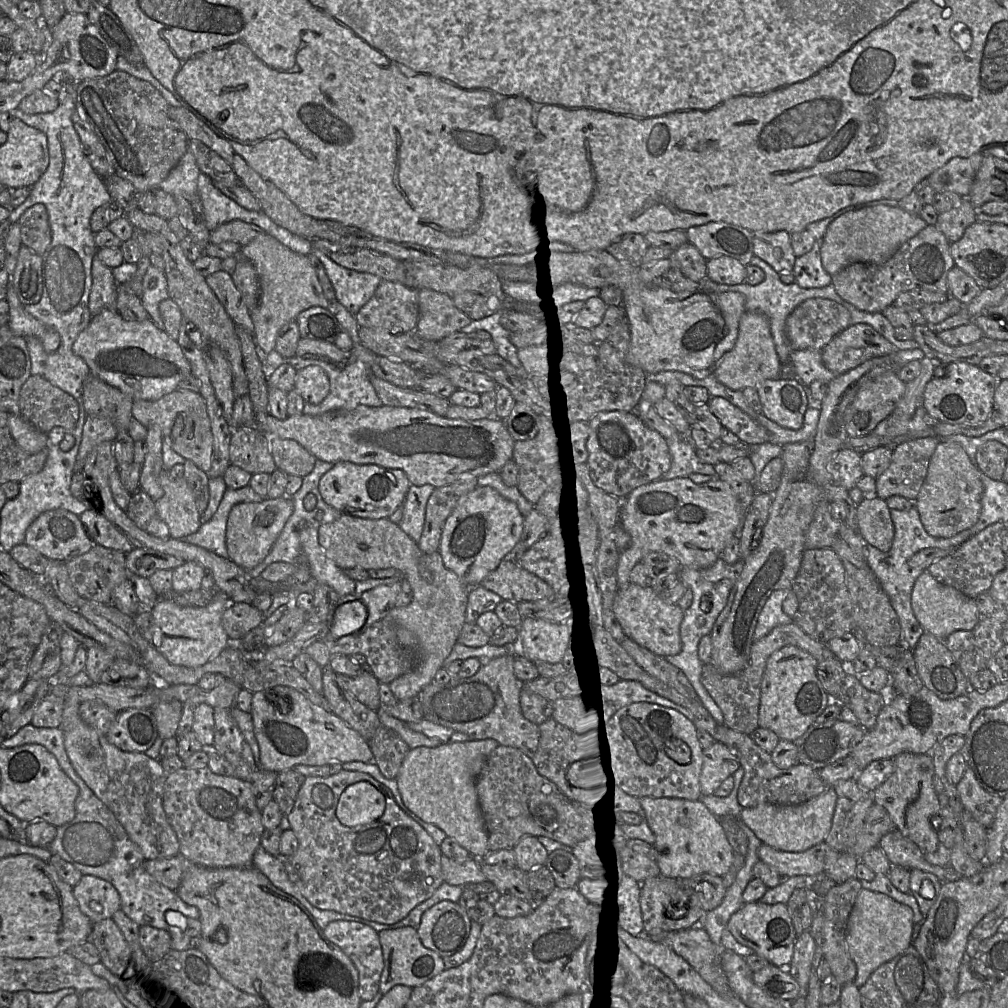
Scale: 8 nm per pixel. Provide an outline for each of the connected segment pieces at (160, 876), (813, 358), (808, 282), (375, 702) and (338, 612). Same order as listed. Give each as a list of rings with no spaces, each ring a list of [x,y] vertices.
[[[180,853],[170,858],[156,858],[145,861],[146,871],[153,876],[162,885],[171,890],[179,887],[184,873],[191,867],[196,865],[186,859]]]
[[[793,350],[790,354],[792,374],[804,385],[810,385],[816,380],[833,380],[836,374],[826,368],[822,361],[821,350]]]
[[[815,240],[812,249],[796,257],[793,274],[795,282],[802,288],[822,288],[832,283],[832,276],[821,262],[821,241]]]
[[[368,668],[362,669],[361,673],[354,677],[336,674],[336,680],[367,708],[374,711],[380,709],[382,705],[379,698],[380,682]]]
[[[351,601],[331,609],[327,616],[326,635],[322,640],[337,640],[358,631],[365,623],[367,609],[360,601]]]

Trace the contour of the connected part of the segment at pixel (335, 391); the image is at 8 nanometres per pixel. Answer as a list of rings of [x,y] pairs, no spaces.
[[[275,350],[268,354],[264,354],[260,351],[260,359],[265,369],[266,378],[268,377],[268,371],[274,370],[282,364],[290,364],[296,370],[312,365],[319,366],[324,370],[330,382],[329,394],[319,404],[310,404],[305,402],[303,407],[303,413],[305,415],[317,416],[337,410],[350,411],[359,405],[365,405],[368,407],[379,407],[383,405],[370,382],[370,366],[365,364],[361,359],[356,359],[354,362],[346,364],[344,367],[338,367],[325,361],[303,358],[297,355],[291,358],[285,358],[278,354]]]

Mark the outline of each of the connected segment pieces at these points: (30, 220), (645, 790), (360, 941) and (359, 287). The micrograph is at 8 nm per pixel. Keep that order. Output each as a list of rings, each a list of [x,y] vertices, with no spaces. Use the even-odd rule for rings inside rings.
[[[35,204],[26,210],[18,221],[22,245],[42,256],[52,240],[48,212],[43,204]]]
[[[640,702],[630,705],[616,721],[608,740],[608,761],[618,783],[638,798],[676,798],[699,801],[703,748],[698,729],[678,711],[657,704]],[[672,738],[685,742],[692,754],[691,762],[680,765],[666,754],[666,741]]]
[[[335,920],[323,929],[325,937],[337,945],[358,971],[359,996],[372,1000],[379,991],[383,970],[382,947],[378,932],[370,926],[353,921]]]
[[[312,247],[311,253],[322,262],[337,301],[355,315],[373,296],[382,279],[371,273],[340,266],[317,248]]]

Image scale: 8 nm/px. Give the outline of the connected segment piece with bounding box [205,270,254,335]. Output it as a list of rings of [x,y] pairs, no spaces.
[[[220,270],[206,276],[205,280],[235,325],[253,335],[254,324],[250,311],[242,301],[231,274]]]

